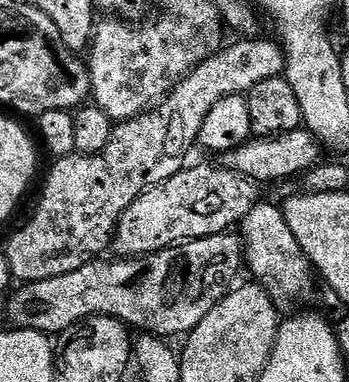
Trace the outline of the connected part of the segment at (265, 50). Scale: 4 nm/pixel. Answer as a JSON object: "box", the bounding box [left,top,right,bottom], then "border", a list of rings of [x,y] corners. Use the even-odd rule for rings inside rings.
{"box":[166,38,286,146],"border":[[[261,38],[257,43],[243,43],[212,54],[166,97],[172,102],[172,122],[176,122],[176,130],[180,130],[176,138],[184,138],[184,142],[191,142],[196,146],[199,143],[206,116],[210,114],[211,108],[214,108],[218,101],[230,95],[247,95],[255,84],[279,77],[285,68],[286,59],[283,47],[268,41],[268,38]]]}

